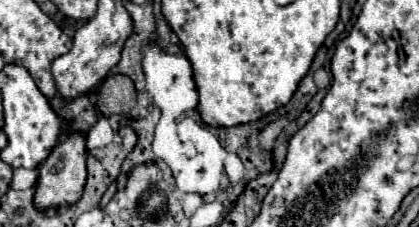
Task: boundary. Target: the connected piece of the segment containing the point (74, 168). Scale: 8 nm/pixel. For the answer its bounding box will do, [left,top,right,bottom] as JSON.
[35,134,87,210]

